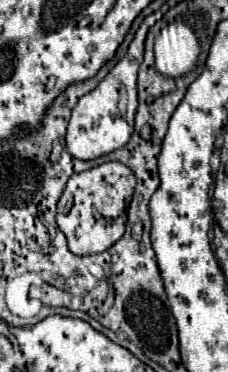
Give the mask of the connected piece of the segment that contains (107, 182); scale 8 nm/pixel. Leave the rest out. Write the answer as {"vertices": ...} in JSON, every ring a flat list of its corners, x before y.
{"vertices":[[103,162,91,170,73,174,57,206,57,224,67,236,69,250,77,256,109,250,125,232,127,206,135,192,135,174,121,162]]}

